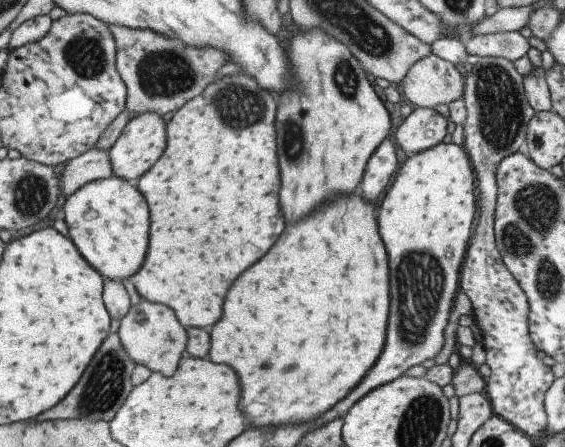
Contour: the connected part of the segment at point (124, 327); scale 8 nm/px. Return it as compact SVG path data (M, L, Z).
M141 300L134 306L130 305L130 310L119 320L116 332L128 360L132 360L135 366L158 372L164 378L176 372L178 362L184 357L187 339L185 327L176 320L174 312L163 304Z

